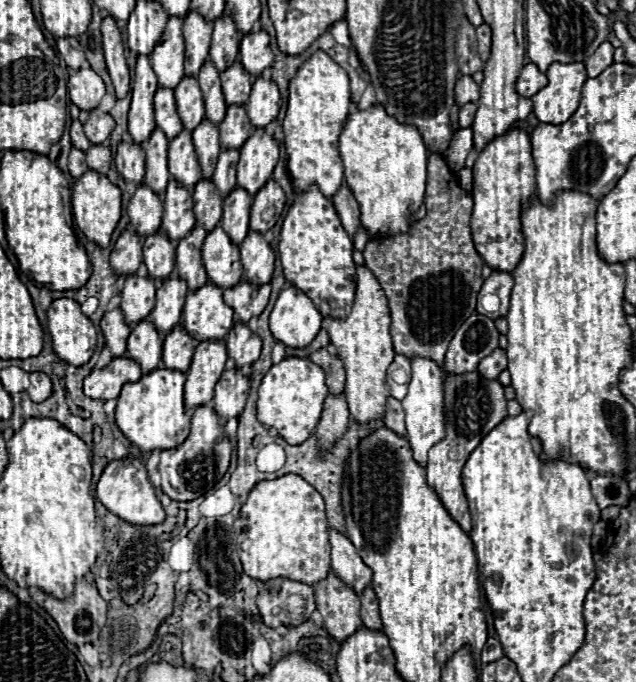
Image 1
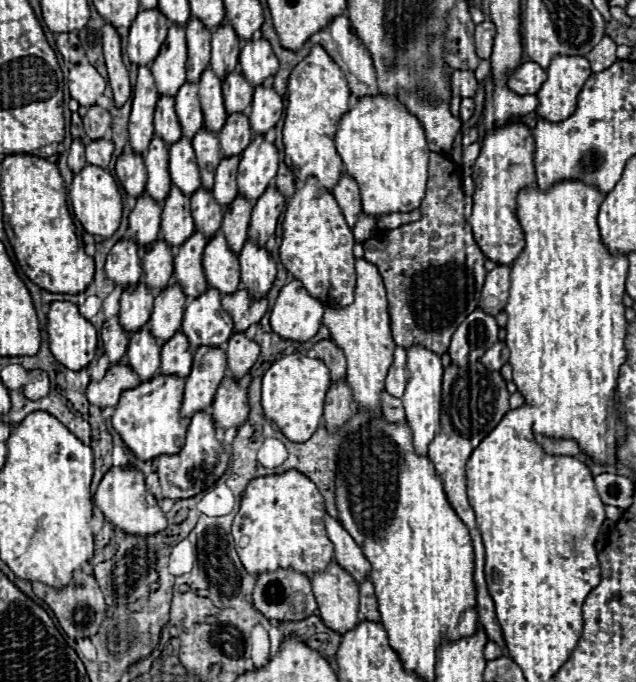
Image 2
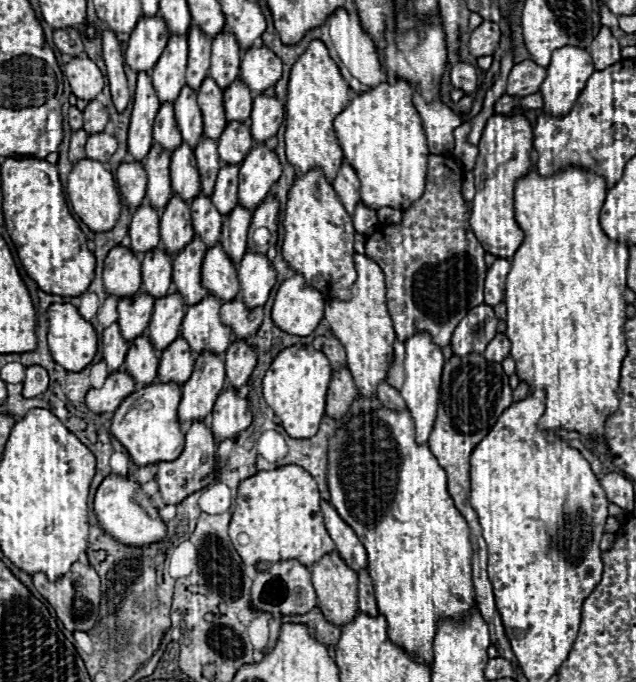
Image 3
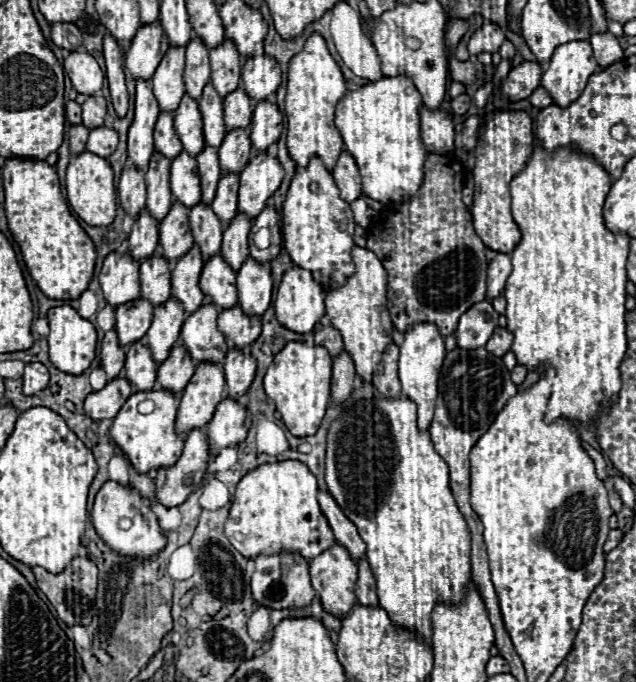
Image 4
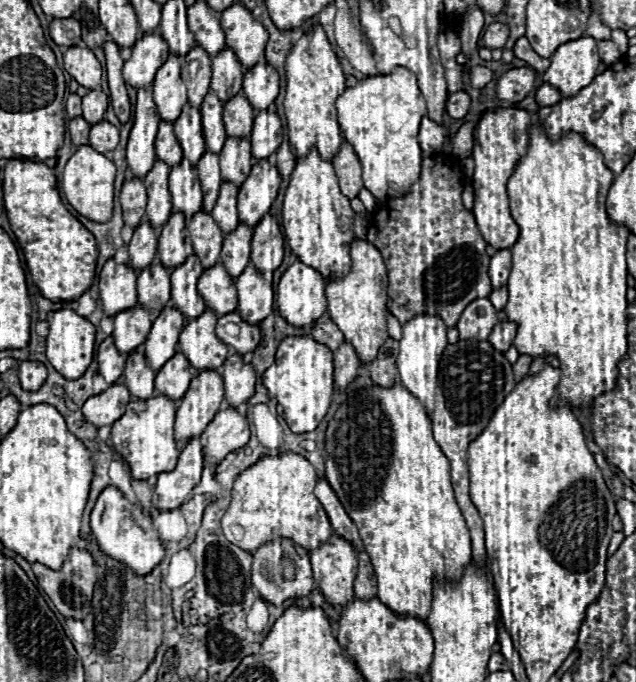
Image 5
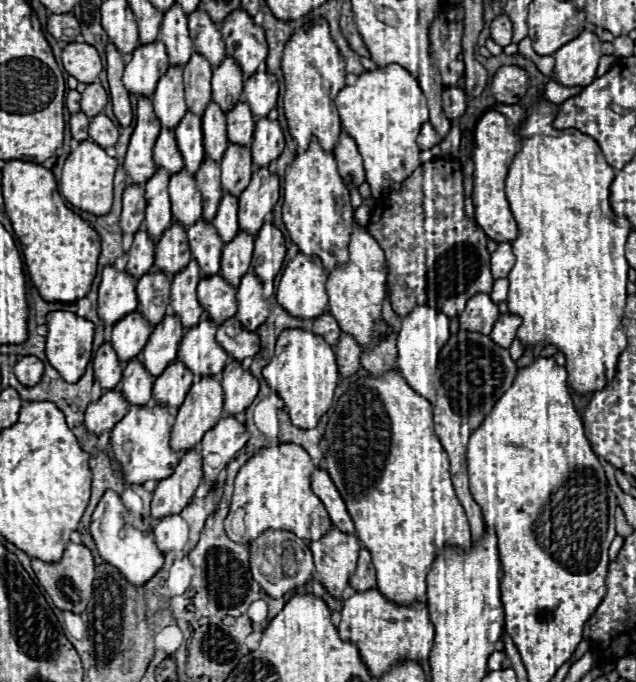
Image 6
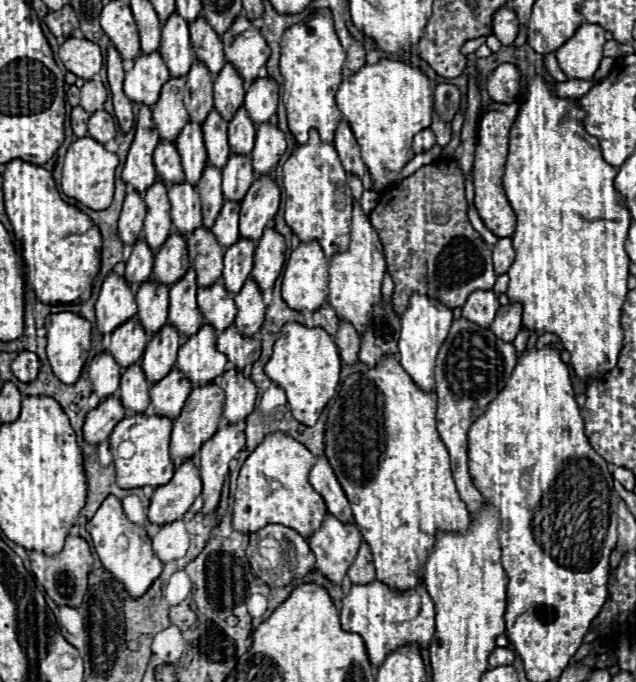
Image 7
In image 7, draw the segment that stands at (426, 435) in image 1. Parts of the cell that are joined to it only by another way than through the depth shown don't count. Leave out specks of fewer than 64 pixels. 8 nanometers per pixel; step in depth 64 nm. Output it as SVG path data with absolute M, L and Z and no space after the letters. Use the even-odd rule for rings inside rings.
M418 292L410 296L410 304L402 314L402 334L398 342L398 352L400 352L400 364L416 382L416 386L420 386L422 390L434 390L434 362L438 348L448 336L450 324L452 324L452 310L446 304L438 302L436 298L422 296Z

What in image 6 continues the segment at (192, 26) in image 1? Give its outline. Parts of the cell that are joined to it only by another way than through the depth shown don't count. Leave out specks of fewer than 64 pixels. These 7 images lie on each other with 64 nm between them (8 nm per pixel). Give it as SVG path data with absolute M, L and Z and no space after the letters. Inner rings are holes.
M192 54L190 62L184 66L186 104L188 104L188 110L200 118L212 100L210 80L212 80L212 68L208 60L200 54Z

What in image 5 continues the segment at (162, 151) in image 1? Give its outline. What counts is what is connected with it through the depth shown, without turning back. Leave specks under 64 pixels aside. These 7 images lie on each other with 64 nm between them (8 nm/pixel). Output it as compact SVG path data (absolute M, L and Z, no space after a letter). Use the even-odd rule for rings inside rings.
M158 160L154 164L154 168L144 178L144 184L146 184L146 190L148 190L146 218L154 226L154 230L160 230L168 222L168 218L172 214L168 174L170 174L170 166Z

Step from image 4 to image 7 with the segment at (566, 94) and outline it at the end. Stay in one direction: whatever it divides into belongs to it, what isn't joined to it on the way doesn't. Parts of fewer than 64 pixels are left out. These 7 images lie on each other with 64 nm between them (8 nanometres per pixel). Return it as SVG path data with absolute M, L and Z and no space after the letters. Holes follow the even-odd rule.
M584 22L574 36L556 50L558 64L570 80L590 80L594 76L604 58L604 34L606 30L602 26Z

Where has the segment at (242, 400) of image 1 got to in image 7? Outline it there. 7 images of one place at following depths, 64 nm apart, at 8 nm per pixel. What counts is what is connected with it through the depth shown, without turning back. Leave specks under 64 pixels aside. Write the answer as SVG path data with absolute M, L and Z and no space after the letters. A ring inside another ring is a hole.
M228 424L226 428L218 430L208 442L200 448L200 478L204 482L202 498L204 506L200 514L214 514L220 504L220 494L224 480L228 476L228 464L236 454L244 448L246 436L238 430L236 424Z

